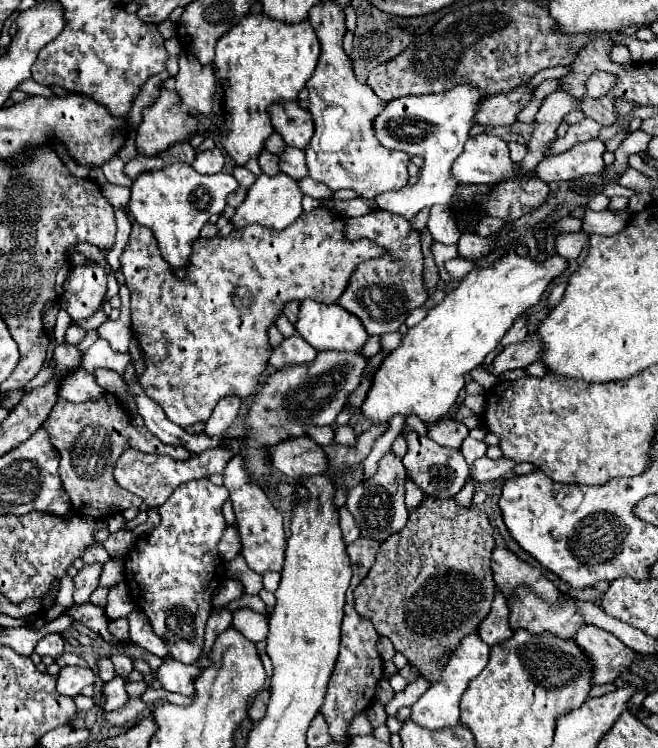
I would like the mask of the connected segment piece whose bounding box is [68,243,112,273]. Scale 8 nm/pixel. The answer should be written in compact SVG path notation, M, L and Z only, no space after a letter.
M76 243L76 245L74 245L74 247L72 247L68 253L72 255L72 253L78 253L78 251L80 251L80 253L84 253L87 258L98 261L98 263L104 265L104 267L106 267L106 269L112 273L111 267L107 263L106 258L103 256L103 251L98 249L96 245L90 245L90 243Z

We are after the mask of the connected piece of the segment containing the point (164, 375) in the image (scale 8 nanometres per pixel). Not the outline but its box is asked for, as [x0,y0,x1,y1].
[120,209,382,427]

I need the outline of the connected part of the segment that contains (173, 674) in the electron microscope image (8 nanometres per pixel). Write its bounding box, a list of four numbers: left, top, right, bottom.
[158,661,202,695]

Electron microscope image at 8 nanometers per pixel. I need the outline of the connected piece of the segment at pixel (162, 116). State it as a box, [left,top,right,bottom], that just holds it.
[136,87,196,157]

